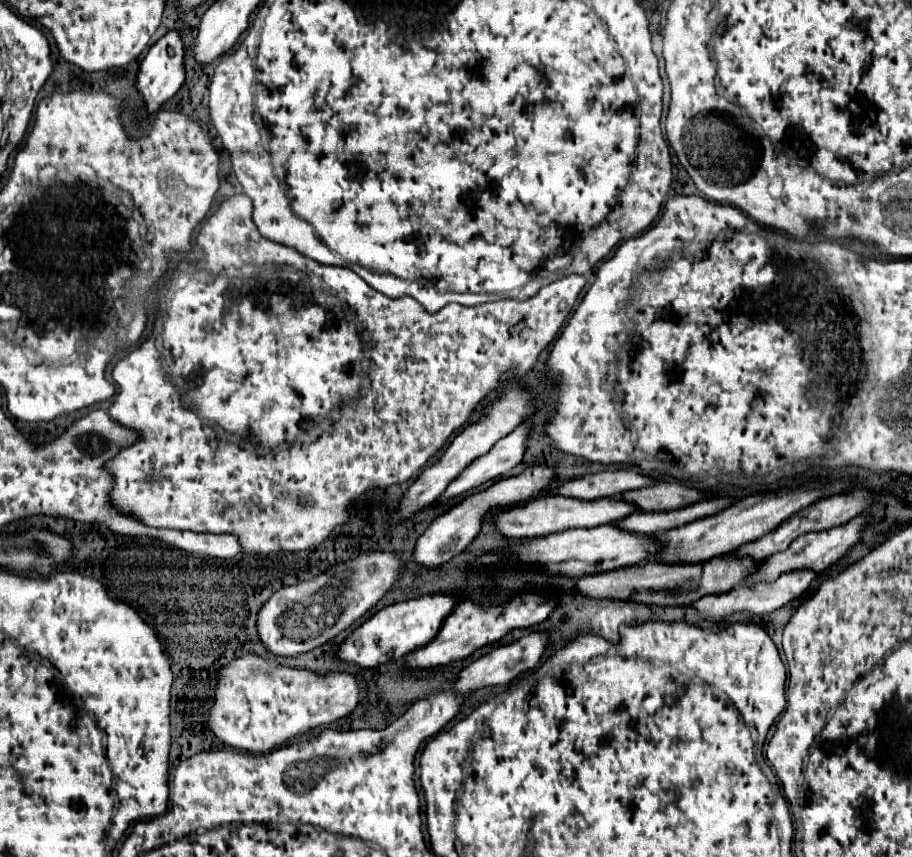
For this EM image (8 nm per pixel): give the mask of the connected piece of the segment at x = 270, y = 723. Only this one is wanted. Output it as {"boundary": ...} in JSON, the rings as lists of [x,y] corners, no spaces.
{"boundary":[[[244,653],[218,669],[214,701],[208,711],[208,729],[226,745],[262,753],[286,739],[346,717],[358,705],[358,683],[352,673],[316,673]]]}

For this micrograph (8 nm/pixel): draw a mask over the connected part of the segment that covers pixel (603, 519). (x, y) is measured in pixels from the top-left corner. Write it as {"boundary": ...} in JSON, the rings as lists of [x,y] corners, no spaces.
{"boundary":[[[540,495],[524,505],[516,505],[508,511],[502,511],[496,515],[494,523],[498,531],[506,537],[544,537],[548,533],[558,533],[574,527],[598,527],[598,525],[608,525],[616,523],[616,519],[624,519],[632,513],[640,511],[638,507],[632,507],[632,503],[620,503],[620,499],[614,497],[604,497],[604,499],[594,499],[594,501],[582,501],[582,499],[572,499],[572,497],[562,497],[562,495]]]}

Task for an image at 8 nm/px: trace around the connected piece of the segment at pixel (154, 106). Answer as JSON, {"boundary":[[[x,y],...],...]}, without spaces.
{"boundary":[[[174,29],[174,31],[168,31],[162,39],[158,39],[150,47],[146,59],[140,65],[136,87],[142,93],[148,111],[154,113],[154,111],[160,109],[160,105],[164,101],[168,101],[182,87],[184,79],[186,79],[186,71],[184,71],[184,41],[182,41],[182,31]]]}

